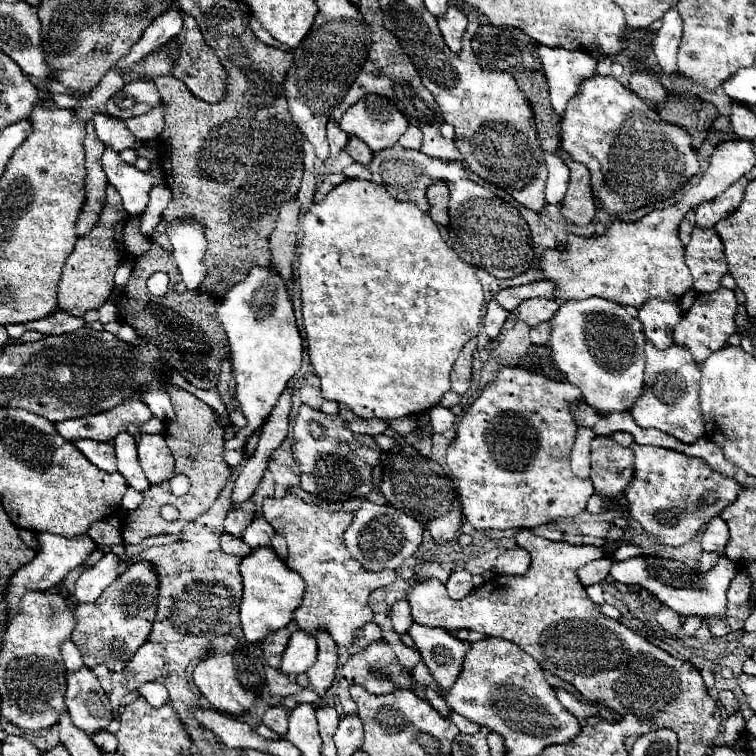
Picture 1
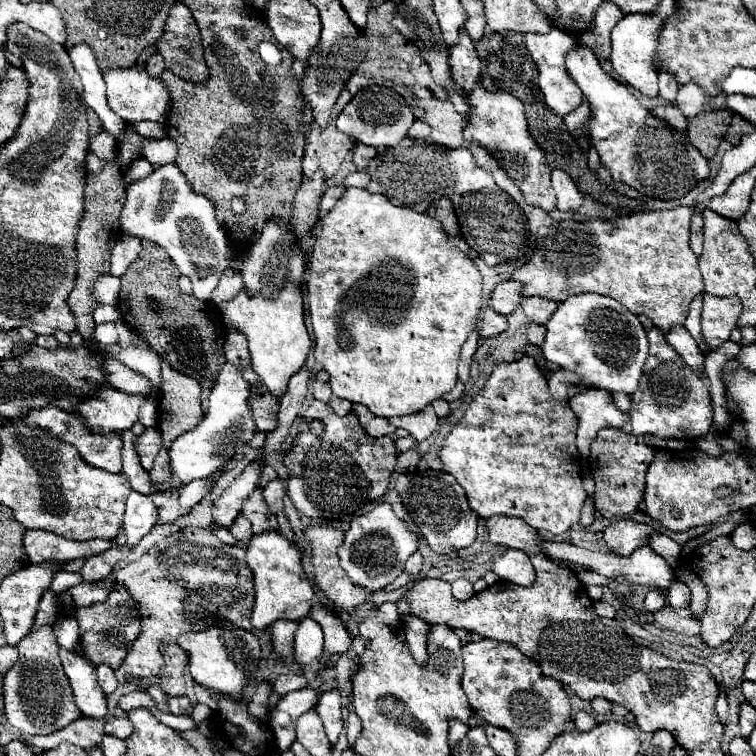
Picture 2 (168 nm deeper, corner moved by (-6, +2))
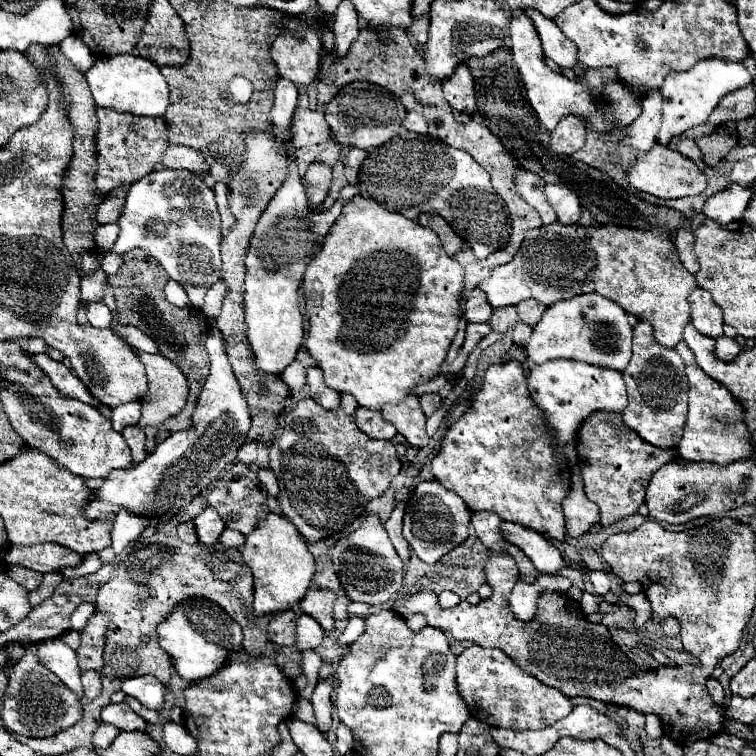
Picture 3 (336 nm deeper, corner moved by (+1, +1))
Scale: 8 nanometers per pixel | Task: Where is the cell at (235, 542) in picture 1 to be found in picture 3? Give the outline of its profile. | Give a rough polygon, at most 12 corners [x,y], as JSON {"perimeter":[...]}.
{"perimeter":[[192,521],[178,525],[178,537],[184,543],[196,543],[194,523]]}

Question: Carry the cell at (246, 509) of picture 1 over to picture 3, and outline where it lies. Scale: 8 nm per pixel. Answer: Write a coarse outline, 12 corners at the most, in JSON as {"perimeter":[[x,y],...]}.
{"perimeter":[[226,529],[220,543],[226,547],[240,547],[244,535],[240,531]]}

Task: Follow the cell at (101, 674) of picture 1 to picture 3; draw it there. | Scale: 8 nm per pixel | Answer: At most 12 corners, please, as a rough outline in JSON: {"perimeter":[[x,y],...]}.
{"perimeter":[[96,671],[82,673],[84,697],[88,701],[102,693],[102,679]]}

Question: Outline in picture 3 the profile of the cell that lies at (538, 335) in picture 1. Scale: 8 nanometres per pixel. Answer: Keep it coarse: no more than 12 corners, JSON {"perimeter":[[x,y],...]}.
{"perimeter":[[526,323],[514,327],[514,343],[526,347],[532,327]]}

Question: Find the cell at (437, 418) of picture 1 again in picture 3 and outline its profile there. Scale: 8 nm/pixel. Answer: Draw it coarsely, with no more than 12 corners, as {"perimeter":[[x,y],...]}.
{"perimeter":[[422,395],[420,407],[430,417],[440,405],[440,395]]}

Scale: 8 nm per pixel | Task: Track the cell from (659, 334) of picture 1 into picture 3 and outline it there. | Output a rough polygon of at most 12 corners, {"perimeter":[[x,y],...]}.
{"perimeter":[[684,341],[688,421],[678,455],[728,465],[752,457],[742,407]]}

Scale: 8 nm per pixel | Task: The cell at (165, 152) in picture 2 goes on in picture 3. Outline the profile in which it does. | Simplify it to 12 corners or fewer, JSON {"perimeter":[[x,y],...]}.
{"perimeter":[[168,147],[162,167],[206,173],[204,155],[184,147]]}

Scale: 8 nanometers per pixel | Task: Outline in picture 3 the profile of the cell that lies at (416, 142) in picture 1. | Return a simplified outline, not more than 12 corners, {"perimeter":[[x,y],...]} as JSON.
{"perimeter":[[408,113],[404,127],[414,133],[426,133],[426,121],[418,113]]}

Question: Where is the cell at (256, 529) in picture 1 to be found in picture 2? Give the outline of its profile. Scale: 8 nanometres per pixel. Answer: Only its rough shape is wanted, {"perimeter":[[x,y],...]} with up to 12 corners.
{"perimeter":[[257,486],[243,502],[241,514],[253,534],[277,530],[277,518]]}

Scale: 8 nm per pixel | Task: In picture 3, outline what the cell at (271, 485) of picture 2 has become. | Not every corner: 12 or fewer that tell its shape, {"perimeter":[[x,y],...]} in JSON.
{"perimeter":[[260,469],[258,479],[268,495],[278,497],[278,481],[270,469]]}

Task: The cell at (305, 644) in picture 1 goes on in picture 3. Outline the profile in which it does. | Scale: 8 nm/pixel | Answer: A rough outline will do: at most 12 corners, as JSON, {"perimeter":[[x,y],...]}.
{"perimeter":[[310,615],[298,617],[294,649],[316,649],[324,639],[322,627]]}

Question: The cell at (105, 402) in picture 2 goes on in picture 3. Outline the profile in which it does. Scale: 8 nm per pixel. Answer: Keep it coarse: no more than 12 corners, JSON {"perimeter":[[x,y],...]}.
{"perimeter":[[34,355],[52,385],[70,399],[100,407],[88,387],[60,361]]}

